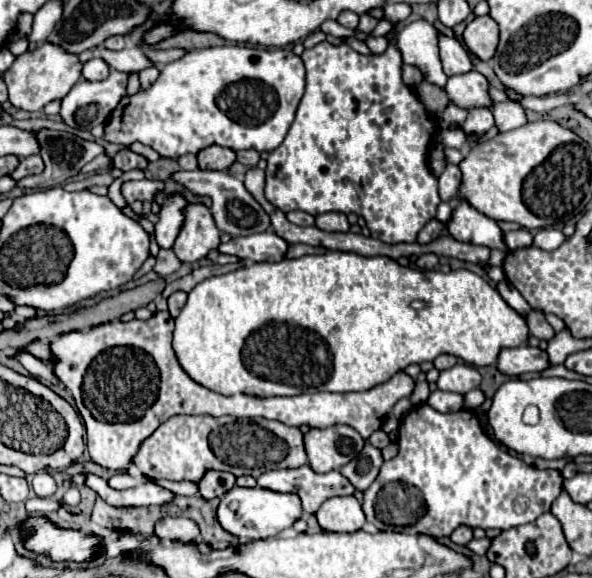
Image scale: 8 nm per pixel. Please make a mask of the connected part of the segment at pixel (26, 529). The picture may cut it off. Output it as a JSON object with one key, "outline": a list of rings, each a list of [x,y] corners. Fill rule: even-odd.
{"outline":[[[28,516],[18,524],[18,530],[22,534],[22,546],[34,554],[48,556],[52,562],[92,562],[100,556],[102,548],[102,536],[98,534],[86,534],[82,530],[70,530],[70,528],[60,528],[56,526],[50,518],[46,516]]]}

